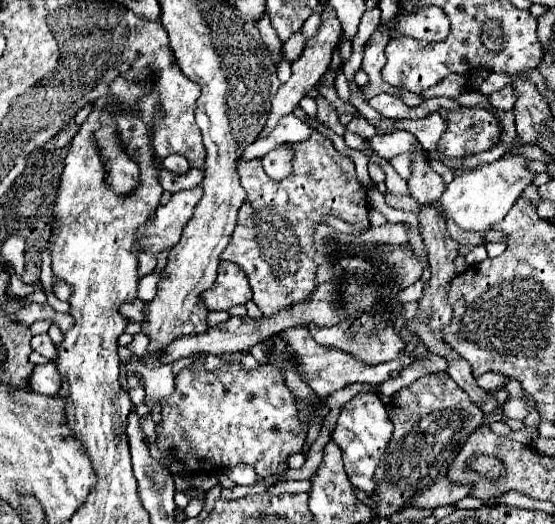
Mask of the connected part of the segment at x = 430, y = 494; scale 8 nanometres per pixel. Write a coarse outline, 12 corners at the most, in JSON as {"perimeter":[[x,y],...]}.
{"perimeter":[[442,478],[412,504],[446,506],[470,496],[470,484]]}

